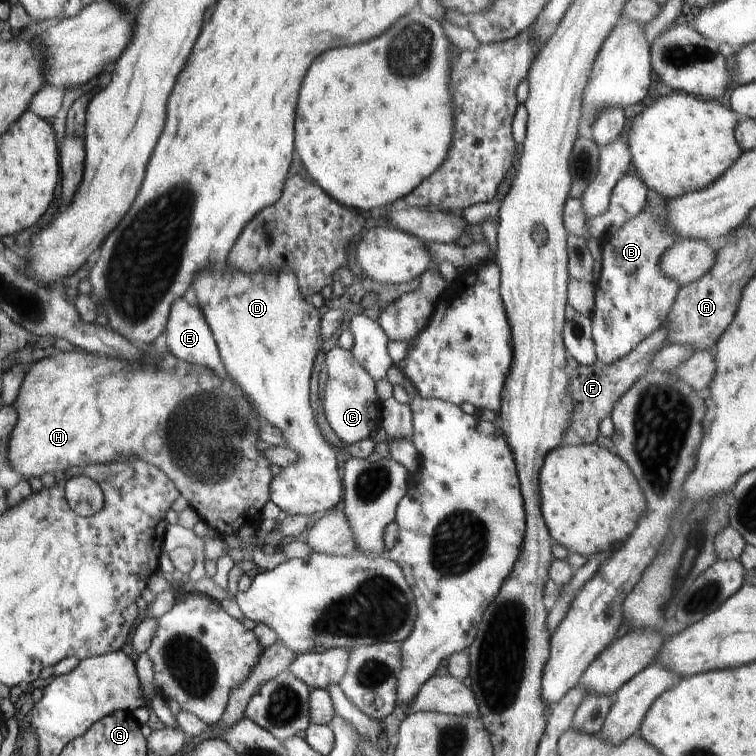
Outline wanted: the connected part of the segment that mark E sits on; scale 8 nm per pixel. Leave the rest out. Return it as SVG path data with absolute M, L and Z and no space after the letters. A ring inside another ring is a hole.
M184 298L176 300L172 304L166 330L166 343L168 352L176 359L185 361L190 365L208 368L211 372L216 372L222 381L226 378L226 369L220 362L218 347L204 314L200 308L190 305Z

